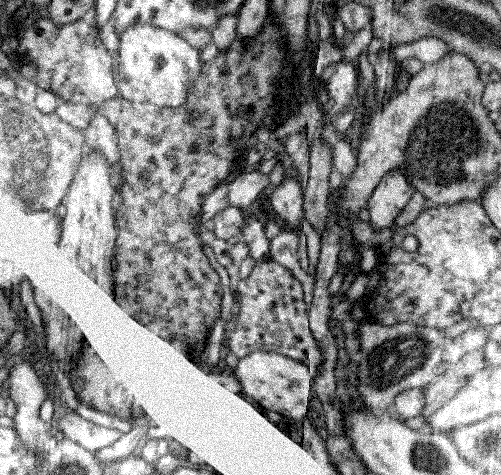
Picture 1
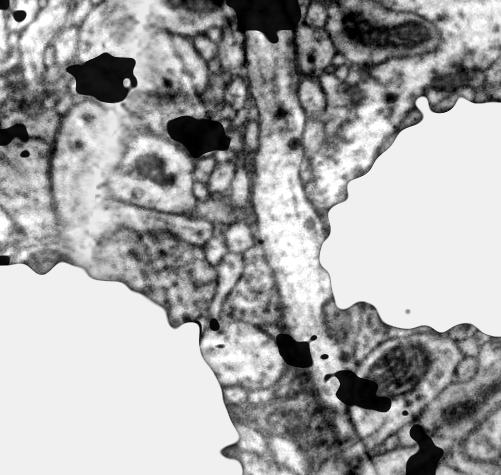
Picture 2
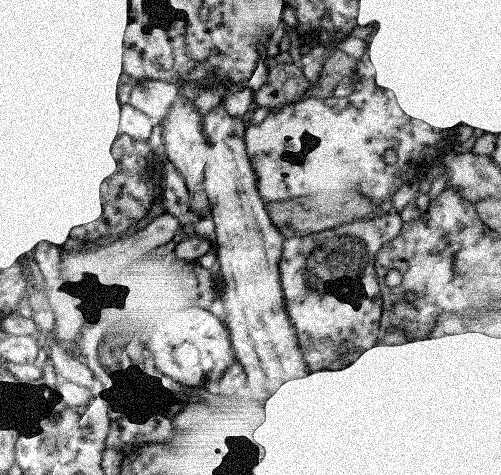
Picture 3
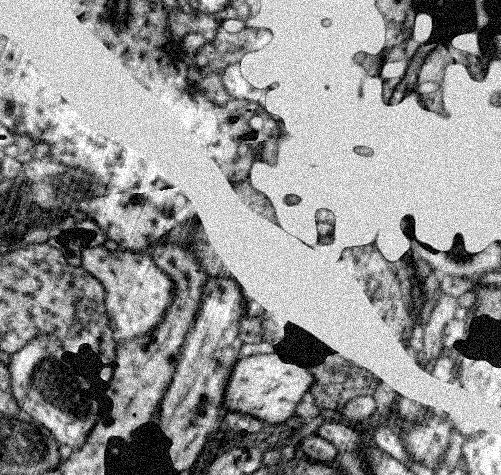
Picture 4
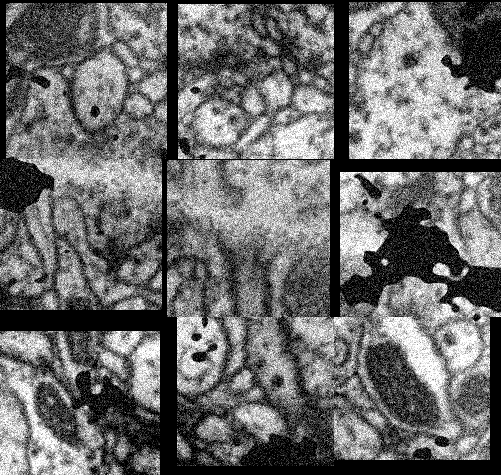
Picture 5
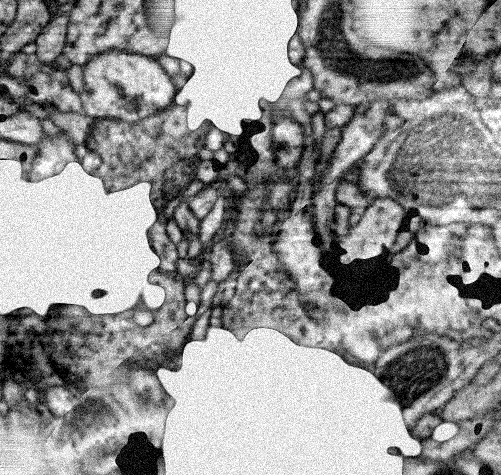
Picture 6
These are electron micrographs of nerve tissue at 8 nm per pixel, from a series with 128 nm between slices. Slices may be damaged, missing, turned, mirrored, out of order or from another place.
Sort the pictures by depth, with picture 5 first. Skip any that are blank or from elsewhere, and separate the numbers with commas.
5, 3, 4, 2, 6, 1

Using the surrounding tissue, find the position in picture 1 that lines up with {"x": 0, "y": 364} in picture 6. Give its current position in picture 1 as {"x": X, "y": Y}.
{"x": 11, "y": 383}

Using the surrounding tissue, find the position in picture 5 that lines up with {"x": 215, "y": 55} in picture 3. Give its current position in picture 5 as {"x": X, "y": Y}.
{"x": 224, "y": 42}

